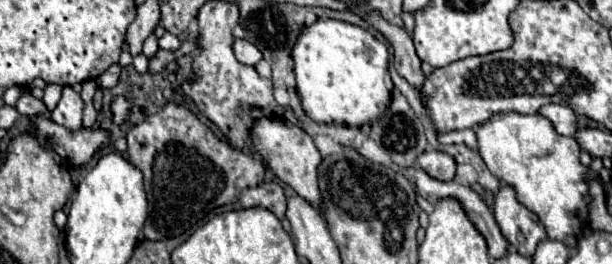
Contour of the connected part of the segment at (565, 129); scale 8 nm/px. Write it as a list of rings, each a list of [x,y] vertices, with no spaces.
[[[554,103],[546,105],[546,107],[542,107],[540,115],[550,119],[560,135],[574,135],[574,131],[578,131],[576,115],[566,105],[554,105]]]

